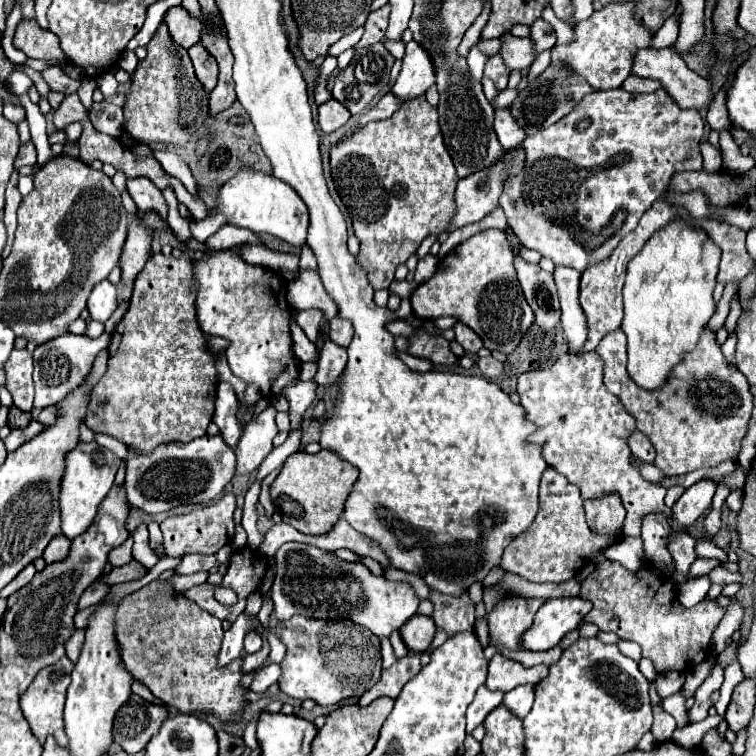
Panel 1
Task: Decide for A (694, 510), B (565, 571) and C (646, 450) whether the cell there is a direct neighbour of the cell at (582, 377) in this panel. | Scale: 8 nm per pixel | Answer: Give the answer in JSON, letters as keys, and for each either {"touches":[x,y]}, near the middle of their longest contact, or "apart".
{"A":{"touches":[671,515]},"B":{"touches":[567,480]},"C":{"touches":[627,443]}}

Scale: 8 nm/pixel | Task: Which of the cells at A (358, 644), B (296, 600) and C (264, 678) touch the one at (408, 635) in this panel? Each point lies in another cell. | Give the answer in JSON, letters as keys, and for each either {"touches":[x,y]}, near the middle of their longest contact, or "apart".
{"A":"apart","B":{"touches":[407,621]},"C":"apart"}

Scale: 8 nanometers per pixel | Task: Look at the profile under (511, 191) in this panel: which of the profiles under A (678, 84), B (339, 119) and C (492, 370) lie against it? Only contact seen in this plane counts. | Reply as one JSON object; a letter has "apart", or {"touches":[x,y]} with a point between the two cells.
{"A":{"touches":[677,104]},"B":"apart","C":"apart"}

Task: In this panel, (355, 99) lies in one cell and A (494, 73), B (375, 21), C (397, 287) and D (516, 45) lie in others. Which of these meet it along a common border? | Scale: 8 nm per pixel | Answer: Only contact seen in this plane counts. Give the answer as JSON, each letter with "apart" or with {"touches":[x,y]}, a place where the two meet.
{"A":"apart","B":{"touches":[368,44]},"C":"apart","D":"apart"}

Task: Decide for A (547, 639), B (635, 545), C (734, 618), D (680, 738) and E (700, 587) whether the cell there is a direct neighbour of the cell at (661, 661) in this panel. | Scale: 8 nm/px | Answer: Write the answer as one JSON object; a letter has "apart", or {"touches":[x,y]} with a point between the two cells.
{"A":{"touches":[590,608]},"B":{"touches":[625,566]},"C":{"touches":[714,630]},"D":"apart","E":{"touches":[683,604]}}

